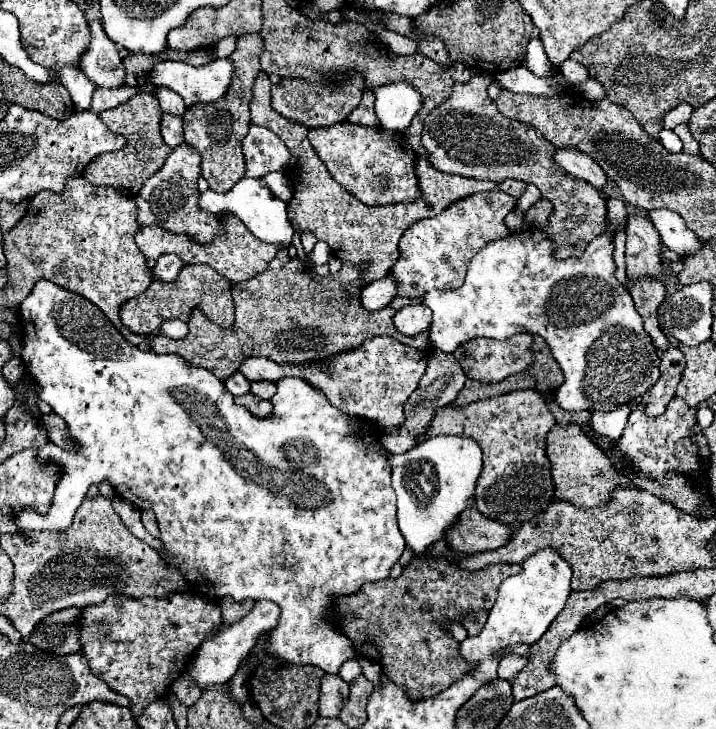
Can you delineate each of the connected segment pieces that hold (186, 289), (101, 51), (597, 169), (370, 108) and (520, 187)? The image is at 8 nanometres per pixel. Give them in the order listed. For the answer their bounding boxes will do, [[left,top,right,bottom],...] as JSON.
[[120,265,234,333],[80,21,126,89],[556,149,608,191],[348,91,378,127],[496,179,526,199]]

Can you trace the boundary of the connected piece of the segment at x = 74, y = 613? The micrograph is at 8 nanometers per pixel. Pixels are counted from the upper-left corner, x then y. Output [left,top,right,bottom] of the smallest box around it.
[28,607,80,655]

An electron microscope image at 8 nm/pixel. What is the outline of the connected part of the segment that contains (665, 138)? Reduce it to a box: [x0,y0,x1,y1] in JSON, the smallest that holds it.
[658,129,682,151]

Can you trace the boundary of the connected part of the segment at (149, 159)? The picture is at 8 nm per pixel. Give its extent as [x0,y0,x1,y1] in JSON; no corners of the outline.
[84,93,172,197]

